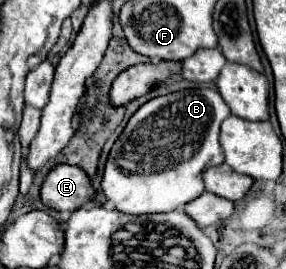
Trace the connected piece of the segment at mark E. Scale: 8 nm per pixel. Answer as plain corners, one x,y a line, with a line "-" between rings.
55,165
43,179
39,197
43,205
55,211
75,211
87,201
93,201
93,187
85,171
73,165

